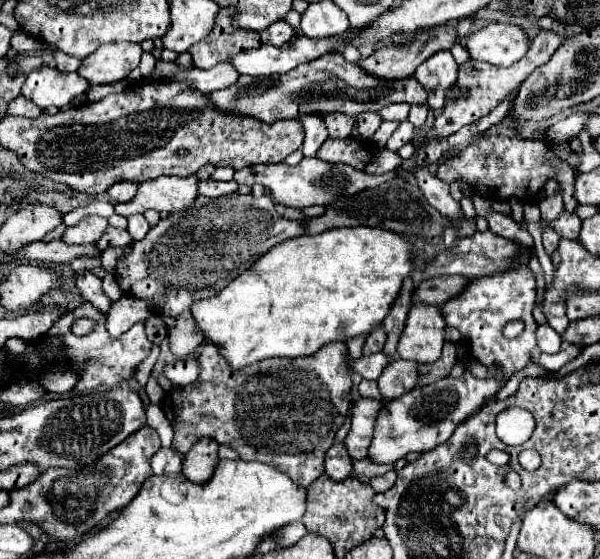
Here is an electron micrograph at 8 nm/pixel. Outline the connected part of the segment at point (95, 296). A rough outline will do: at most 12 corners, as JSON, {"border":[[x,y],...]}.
{"border":[[92,272],[76,278],[76,288],[100,312],[110,308],[102,280]]}

